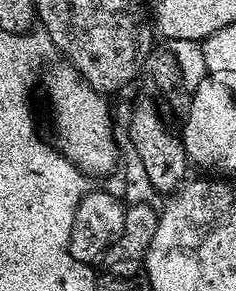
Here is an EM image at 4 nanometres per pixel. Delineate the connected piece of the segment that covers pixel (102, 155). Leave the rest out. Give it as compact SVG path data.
M72 64L48 73L48 101L52 104L52 129L56 132L54 144L64 158L74 163L85 175L108 173L117 168L118 152L112 134L114 113L108 110L105 94L90 88L84 77Z

